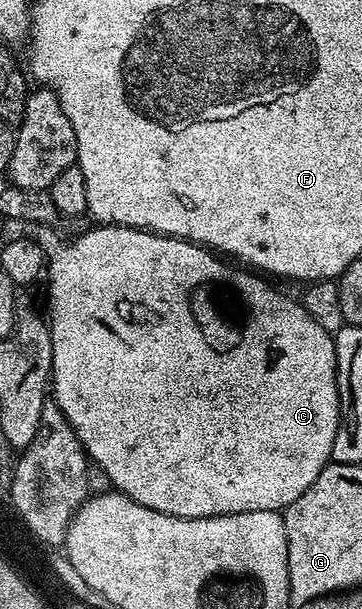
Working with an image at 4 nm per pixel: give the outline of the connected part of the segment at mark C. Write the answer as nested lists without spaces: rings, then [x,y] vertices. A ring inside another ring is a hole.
[[[97,224],[92,228],[96,229],[90,229],[81,237],[74,238],[69,245],[62,246],[53,257],[51,254],[46,265],[49,297],[49,314],[47,313],[47,316],[50,318],[50,332],[52,334],[50,393],[54,398],[54,404],[62,411],[62,415],[66,415],[70,427],[76,432],[81,443],[84,444],[84,451],[88,454],[91,464],[95,468],[97,465],[116,484],[113,486],[119,492],[126,494],[138,503],[142,503],[142,507],[150,507],[154,511],[162,511],[166,515],[198,519],[199,517],[234,515],[246,511],[283,511],[287,509],[290,503],[294,503],[294,499],[298,499],[298,495],[302,495],[306,491],[306,487],[310,487],[310,483],[314,483],[314,479],[318,479],[320,472],[332,461],[334,435],[340,426],[340,389],[336,385],[336,342],[333,334],[326,332],[319,323],[314,323],[314,319],[310,319],[310,311],[306,311],[304,304],[297,298],[295,301],[294,298],[287,297],[286,294],[279,293],[276,289],[271,289],[264,282],[267,280],[263,276],[221,259],[215,252],[209,251],[205,246],[196,244],[195,241],[183,241],[180,237],[166,237],[162,233],[147,229],[131,229],[129,225]]]

